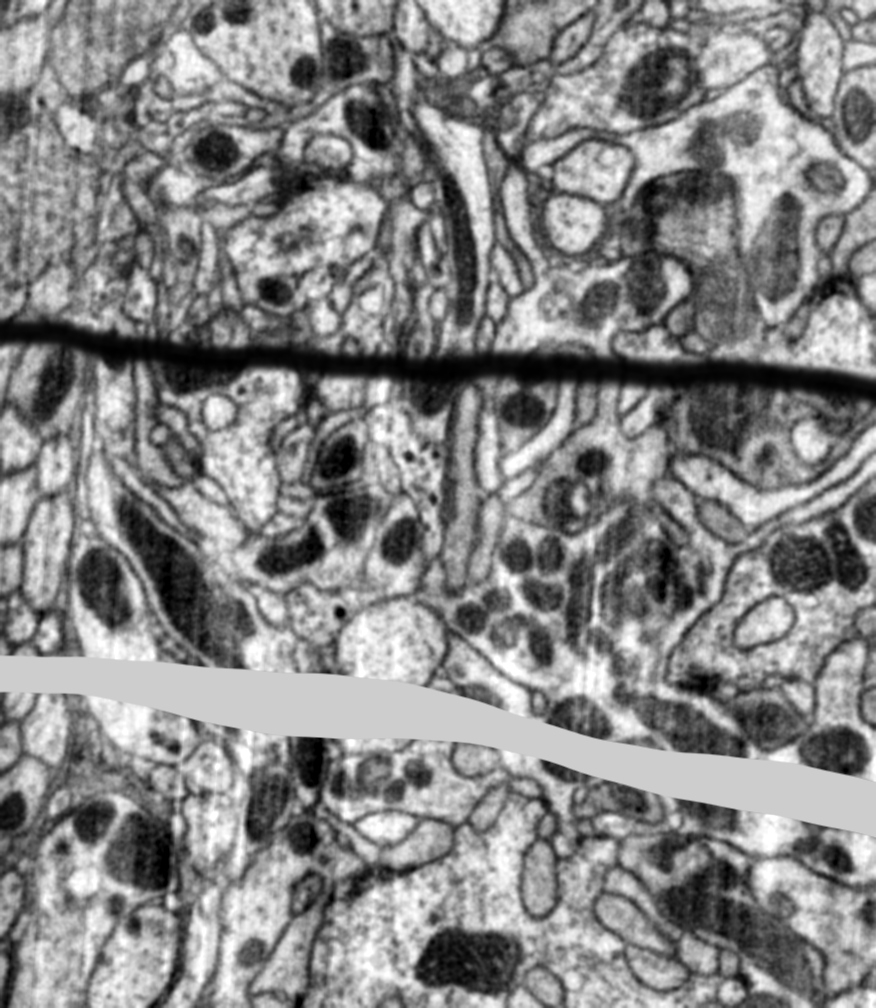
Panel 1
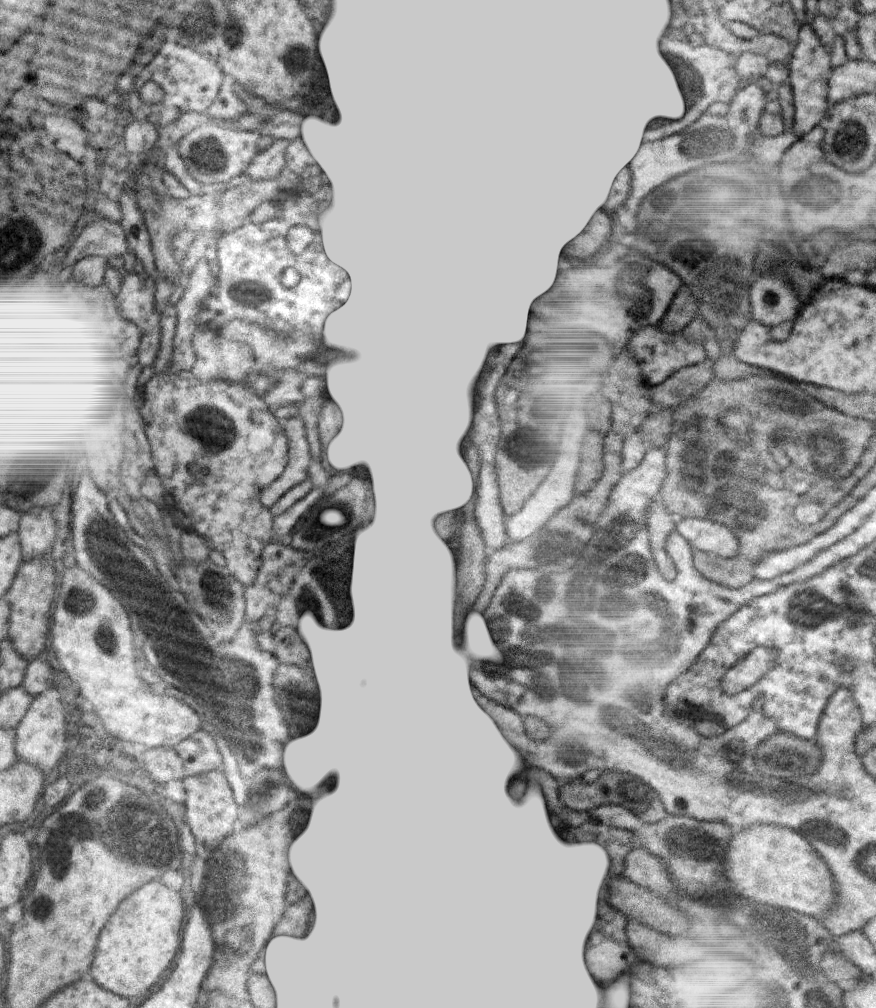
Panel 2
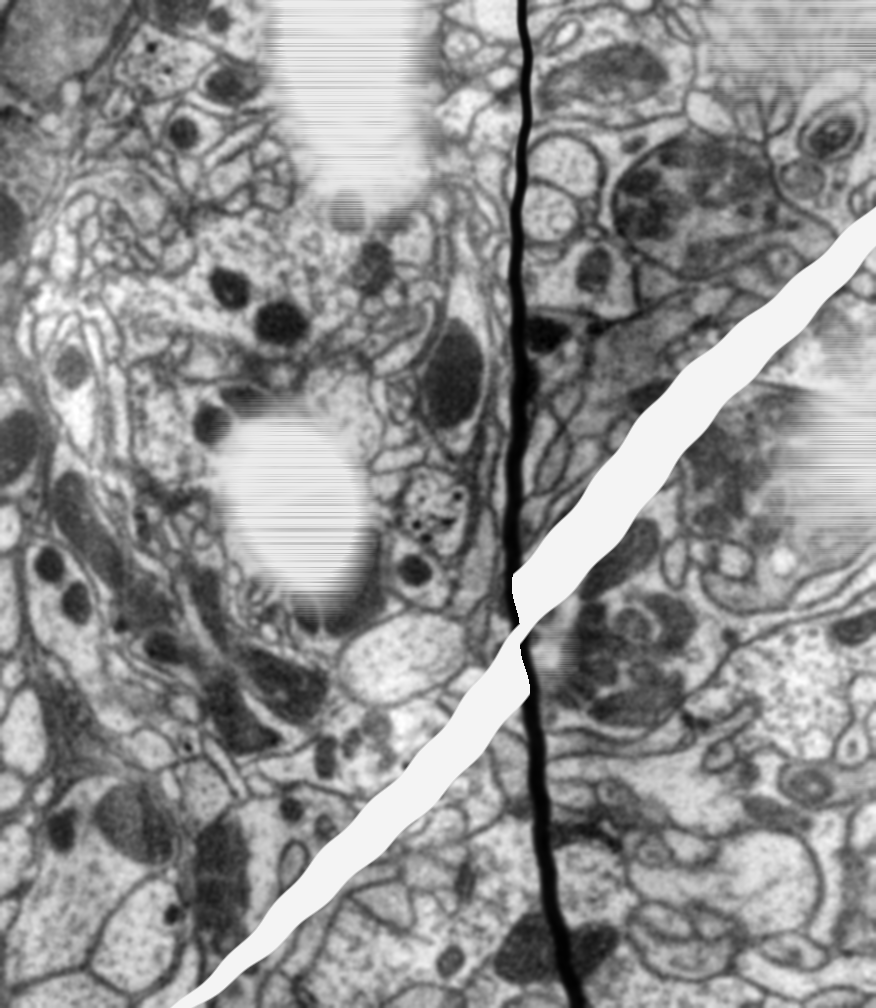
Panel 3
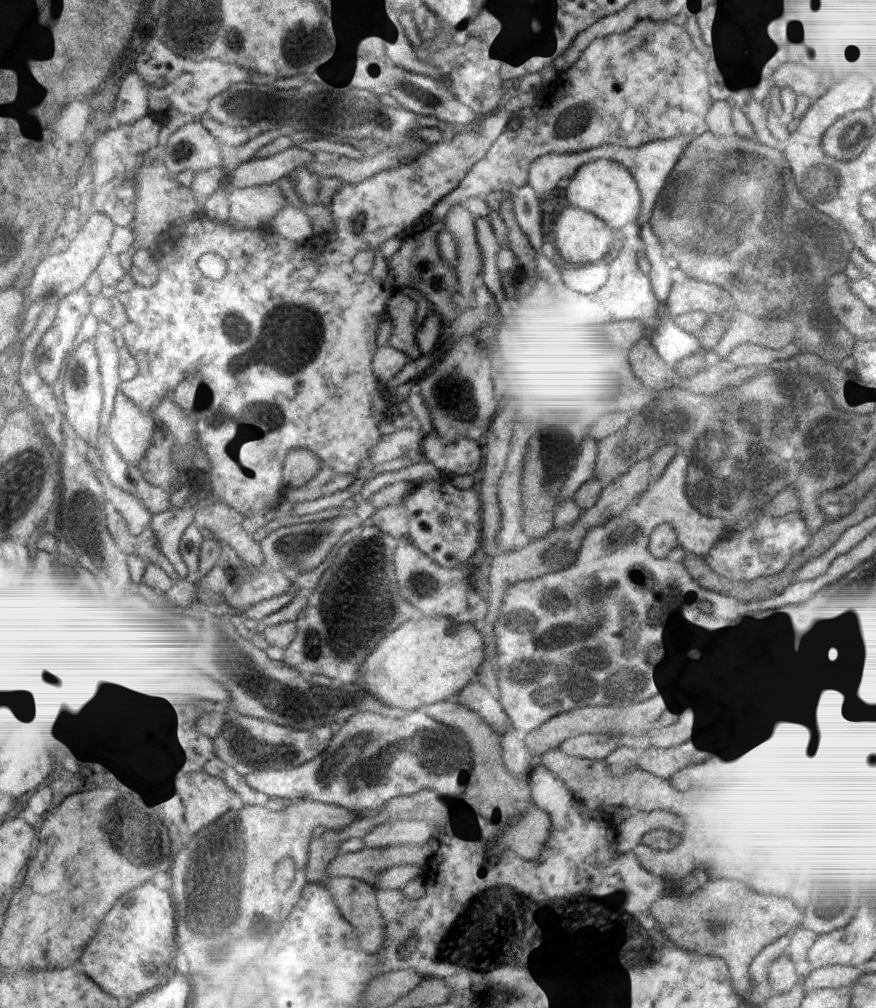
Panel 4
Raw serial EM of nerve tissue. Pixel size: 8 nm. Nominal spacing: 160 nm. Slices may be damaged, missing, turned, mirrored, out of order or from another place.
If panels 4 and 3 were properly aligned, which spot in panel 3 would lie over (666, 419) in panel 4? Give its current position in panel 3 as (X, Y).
(633, 402)

